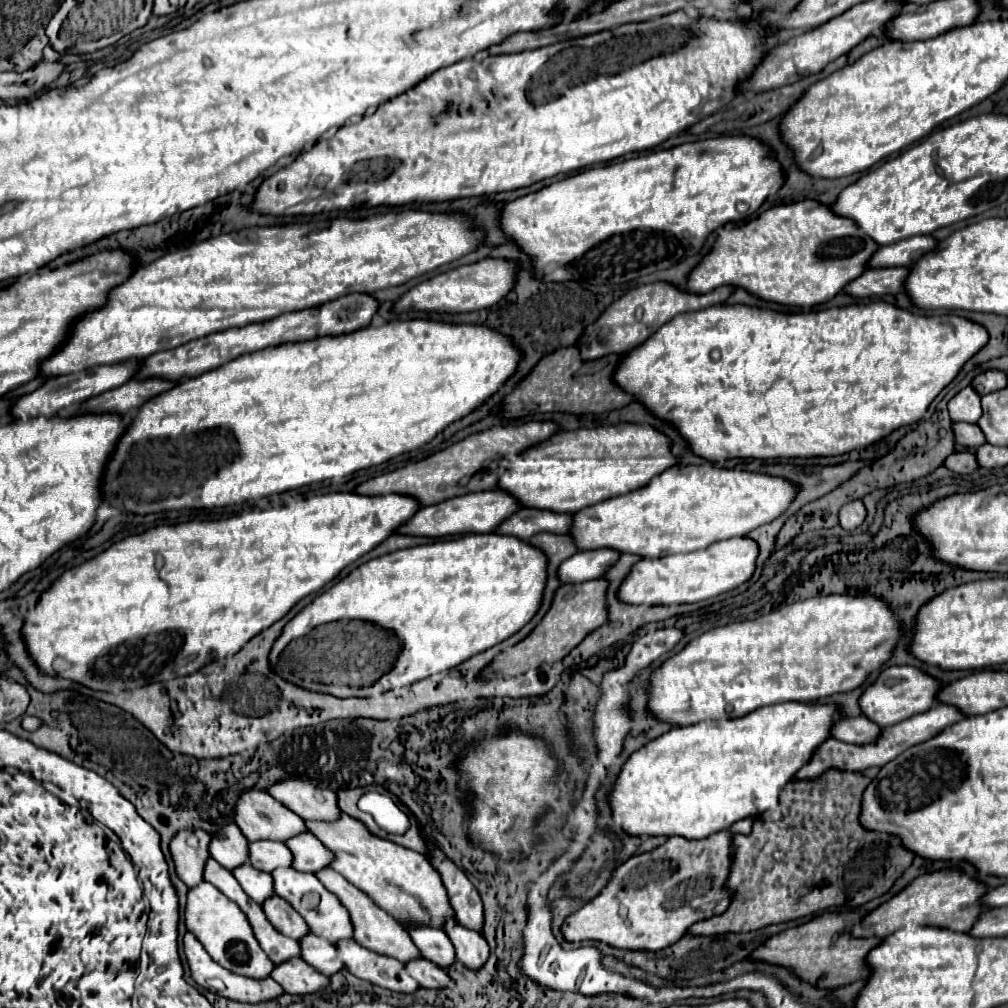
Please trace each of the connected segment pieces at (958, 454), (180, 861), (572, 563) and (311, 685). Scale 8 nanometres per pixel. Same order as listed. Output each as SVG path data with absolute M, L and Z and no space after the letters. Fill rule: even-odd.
M955 451L955 453L951 453L951 455L945 459L943 465L945 465L947 469L955 471L955 473L961 473L961 475L973 473L975 469L979 469L979 465L977 465L977 461L975 461L975 455L973 455L971 451Z
M201 829L179 831L169 843L169 851L173 857L175 873L187 887L203 881L201 869L209 859L209 833ZM191 837L195 837L195 843Z
M613 549L579 551L559 565L557 575L561 583L571 583L571 585L599 579L617 559L619 559L619 553Z
M497 533L465 535L451 541L401 549L359 565L331 589L317 595L315 601L305 605L275 639L269 653L269 667L283 681L335 697L367 697L371 695L371 687L379 685L375 681L389 671L397 675L407 673L407 683L415 683L453 669L469 657L515 635L537 613L545 579L547 557L517 537Z

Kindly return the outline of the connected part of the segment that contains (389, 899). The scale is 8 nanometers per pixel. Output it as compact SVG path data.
M341 813L335 821L305 821L309 833L313 833L331 853L331 869L341 873L349 883L365 891L381 909L393 915L399 923L423 919L429 925L443 929L441 921L453 917L449 901L445 901L445 889L441 889L441 877L433 873L433 867L417 851L405 849L393 841L373 835L365 825L347 813Z

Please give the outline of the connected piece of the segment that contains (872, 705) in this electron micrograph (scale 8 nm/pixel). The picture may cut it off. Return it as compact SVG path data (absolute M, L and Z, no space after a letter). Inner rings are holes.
M909 665L889 667L881 671L879 677L863 691L863 695L859 697L859 707L867 719L877 723L879 727L887 727L907 717L913 717L925 709L931 709L931 705L935 703L933 697L937 697L939 687L941 687L939 681L935 681L927 673L921 673L915 667L909 667Z

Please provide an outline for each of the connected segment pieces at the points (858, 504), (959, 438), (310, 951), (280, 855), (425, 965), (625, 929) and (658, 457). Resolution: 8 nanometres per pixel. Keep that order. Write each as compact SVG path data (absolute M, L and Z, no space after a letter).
M855 499L855 501L849 501L847 505L841 507L839 511L839 523L843 529L851 531L855 527L859 527L865 519L865 507L863 507L863 501Z
M953 423L951 425L953 429L953 435L955 435L955 441L963 447L971 447L971 449L977 449L985 443L983 439L983 433L977 425L973 423Z
M307 933L305 937L299 939L299 945L301 945L301 957L309 965L313 965L317 971L325 973L327 977L331 977L333 973L343 969L337 949L323 937L319 937L315 933Z
M253 841L249 845L249 861L253 867L271 873L277 867L291 867L293 855L279 841Z
M425 957L407 961L405 969L421 987L439 989L441 985L449 985L449 977L445 977L445 969L441 969L439 965L435 965L433 961L429 961Z
M747 817L747 819L737 821L737 825L733 825L731 829L713 833L705 839L689 841L683 837L669 837L661 847L627 859L613 871L607 885L591 901L587 901L583 907L579 907L575 913L571 913L563 921L561 933L565 941L569 943L599 941L615 949L629 949L629 951L661 951L673 945L677 939L685 935L685 931L693 923L711 919L713 915L721 915L727 909L731 901L731 893L725 891L725 877L731 865L729 837L733 833L749 833L751 825L753 825L753 819Z
M619 423L557 431L547 441L507 459L497 487L517 499L521 507L573 515L579 509L647 485L655 475L675 465L675 461L667 437L647 425Z

